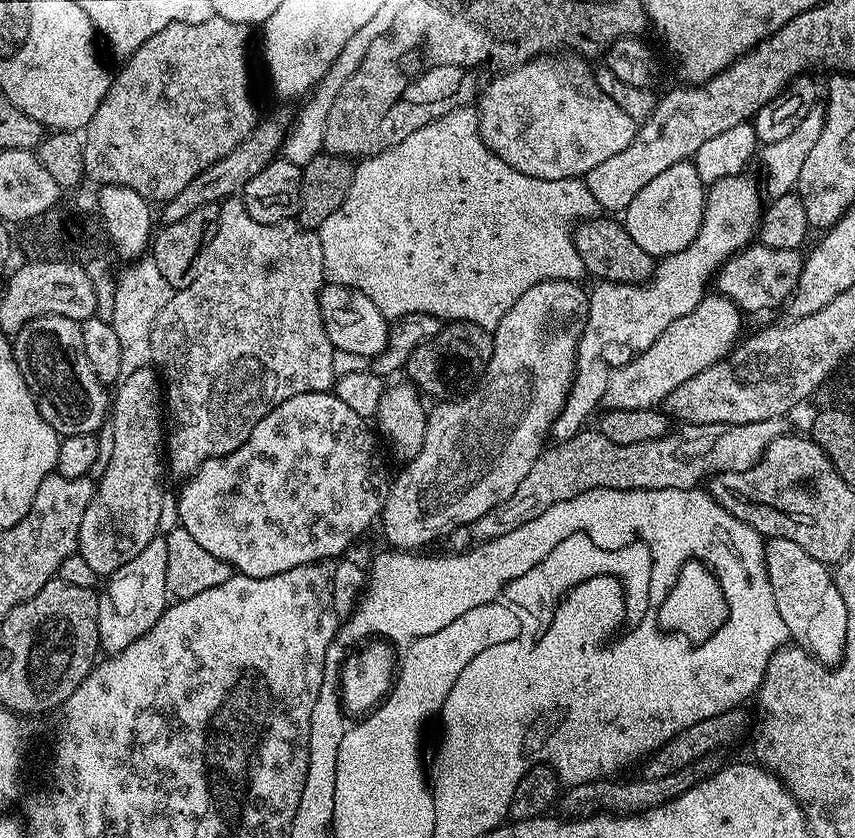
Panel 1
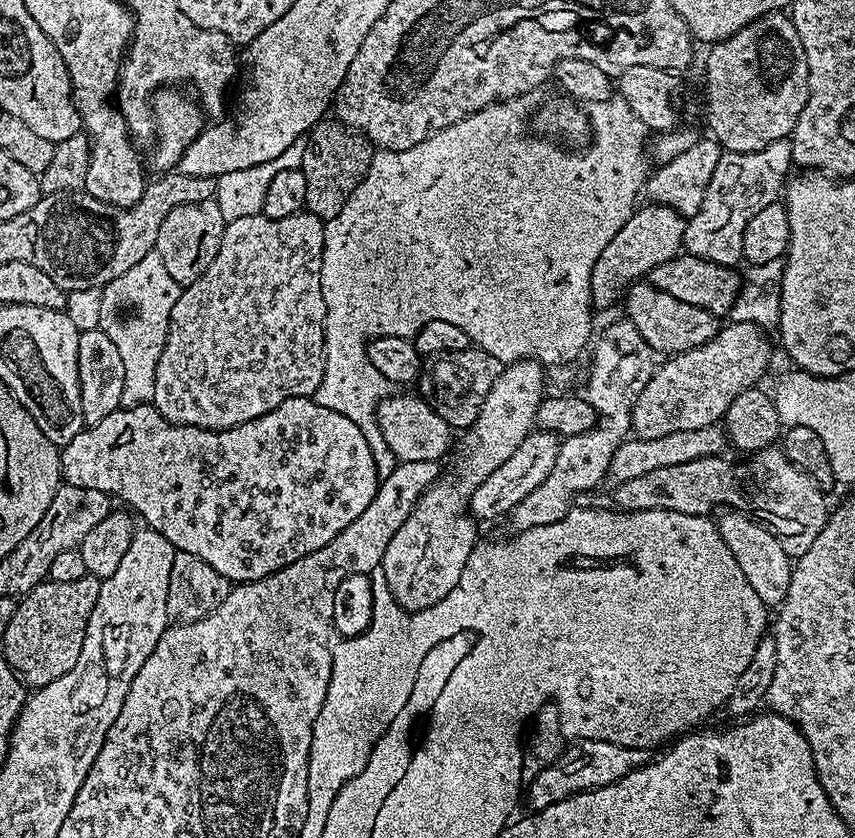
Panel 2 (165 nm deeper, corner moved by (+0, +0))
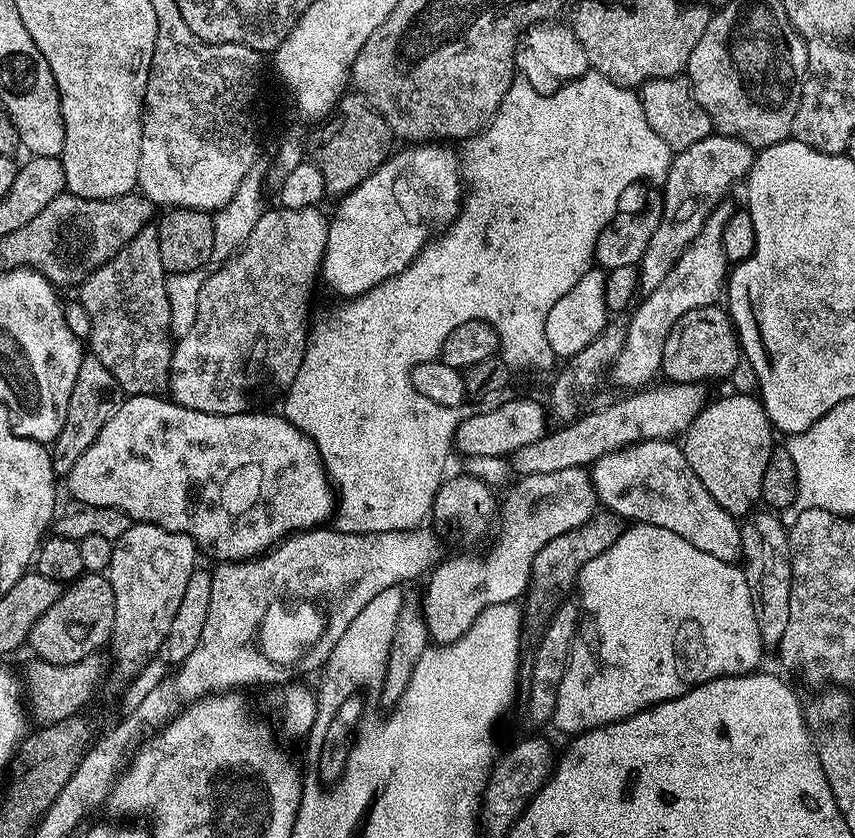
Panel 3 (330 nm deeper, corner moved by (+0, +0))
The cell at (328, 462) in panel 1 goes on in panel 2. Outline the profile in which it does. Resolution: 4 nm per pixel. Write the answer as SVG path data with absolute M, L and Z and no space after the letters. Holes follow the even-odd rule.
M292 396L282 402L282 406L274 406L274 410L250 422L242 422L242 426L226 428L222 432L172 424L162 418L162 414L151 404L139 404L133 408L120 407L114 414L110 414L110 418L102 418L102 422L84 427L77 436L70 438L68 444L60 448L60 475L63 483L70 486L102 490L117 501L128 500L127 507L137 517L140 515L147 527L162 534L162 538L173 544L177 552L198 554L202 562L210 562L210 566L214 566L214 570L218 570L218 574L222 574L229 582L265 580L270 574L298 562L298 558L306 558L306 554L314 554L314 550L322 550L326 542L334 542L334 538L338 538L338 534L342 534L342 530L346 530L346 526L350 526L350 522L354 522L354 518L358 518L362 510L366 510L366 506L370 506L382 479L376 470L374 454L360 427L350 422L346 414L338 414L338 410L326 410L326 406L319 404L312 396Z

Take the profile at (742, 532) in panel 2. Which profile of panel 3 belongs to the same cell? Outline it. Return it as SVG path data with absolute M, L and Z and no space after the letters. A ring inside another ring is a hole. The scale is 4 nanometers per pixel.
M647 440L631 444L605 456L599 456L591 465L590 471L592 485L596 487L596 499L607 511L618 514L626 522L674 530L674 534L686 538L690 546L698 546L698 550L706 550L706 554L714 554L714 558L729 562L741 559L740 524L737 517L730 515L710 496L710 491L706 490L698 475L690 468L679 443L672 440Z

